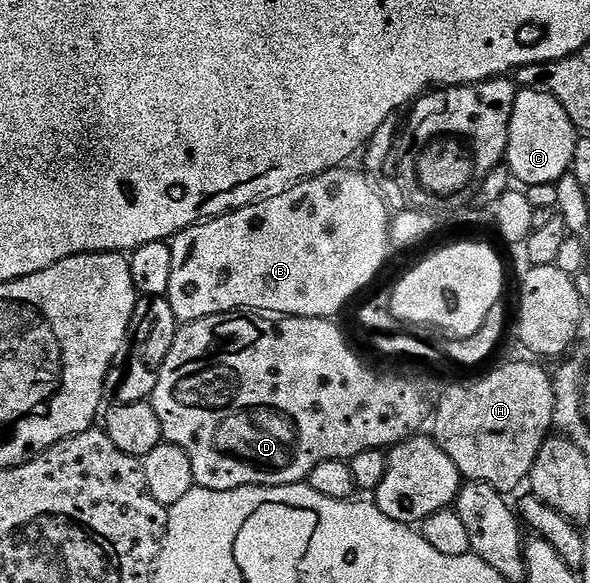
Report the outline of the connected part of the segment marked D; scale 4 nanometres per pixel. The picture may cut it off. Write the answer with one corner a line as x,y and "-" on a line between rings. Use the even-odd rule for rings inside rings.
237,310
235,312
219,312
213,316
203,316
201,320
193,320
185,323
183,327
177,331
174,338
174,346
170,346
170,354
166,354
166,362
162,362
162,370
158,374
158,386
154,386
150,403
154,414
158,414
158,422
164,431
164,440
170,444
176,444
182,450
186,450
186,454
190,458
190,466
194,470
194,478
196,484
202,488
210,490
234,490
235,488
245,488
251,484
299,484
307,481
308,475
314,470
314,466
318,466
318,462
323,460
347,460
351,461
353,456
362,454
362,450
381,450
391,449
393,446
402,443
404,440
411,440
413,436
421,431
420,427
425,427
424,399
423,393
419,392
424,386
419,379
413,378
411,375
397,374
392,380
388,380
383,374
382,377
374,376
360,361
356,360
349,352
345,345
348,341
342,341
340,335
345,331
341,325
336,325
335,319
323,320
322,318
302,318
301,316
277,316
272,314
261,314
255,310

